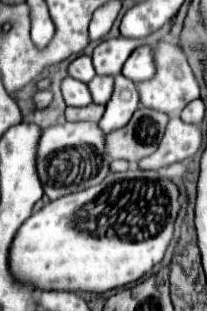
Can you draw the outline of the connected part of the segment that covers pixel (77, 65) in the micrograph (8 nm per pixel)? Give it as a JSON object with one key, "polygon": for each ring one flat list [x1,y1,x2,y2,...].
{"polygon":[[79,55,77,59,73,59,69,63,69,75,87,83,91,81,91,77,95,77,95,69,93,69,93,63,91,63,91,57,89,55]]}

